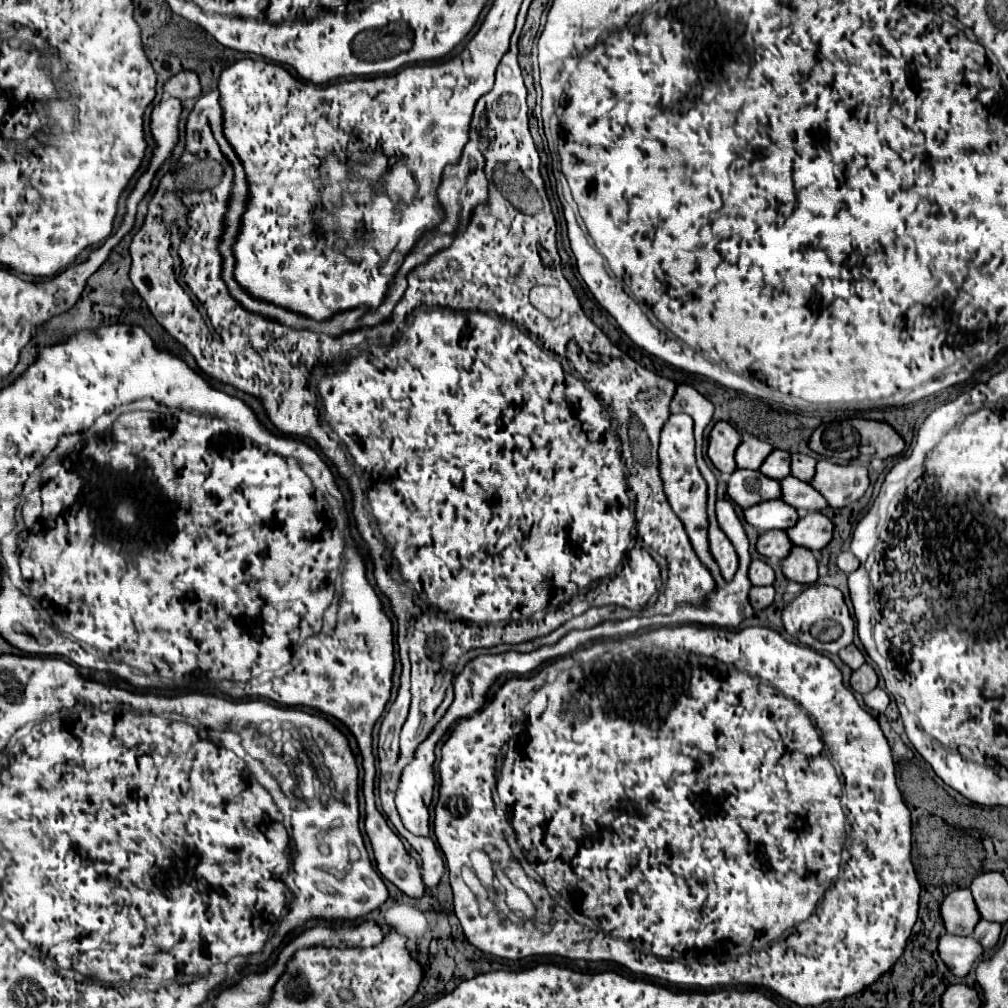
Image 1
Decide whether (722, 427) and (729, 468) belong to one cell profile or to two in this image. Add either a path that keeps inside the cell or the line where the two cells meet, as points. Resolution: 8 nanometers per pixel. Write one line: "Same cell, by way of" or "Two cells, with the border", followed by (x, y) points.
Same cell, by way of (732, 446), (728, 462)

